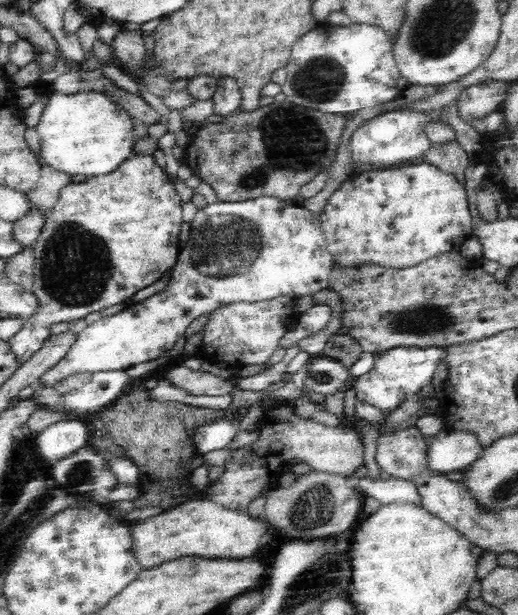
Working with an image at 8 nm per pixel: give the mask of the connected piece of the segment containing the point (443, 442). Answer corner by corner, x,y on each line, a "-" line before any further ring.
445,426
430,443
427,454
427,465
434,471
450,474
455,470
463,470
469,464
473,464
479,458
481,452
483,452
483,446
479,444
476,434

